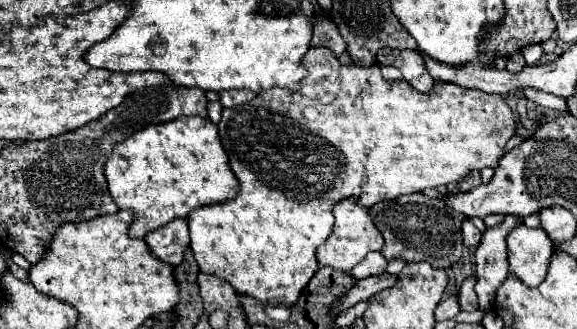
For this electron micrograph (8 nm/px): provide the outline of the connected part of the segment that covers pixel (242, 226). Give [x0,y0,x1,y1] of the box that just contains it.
[188,47,516,305]

